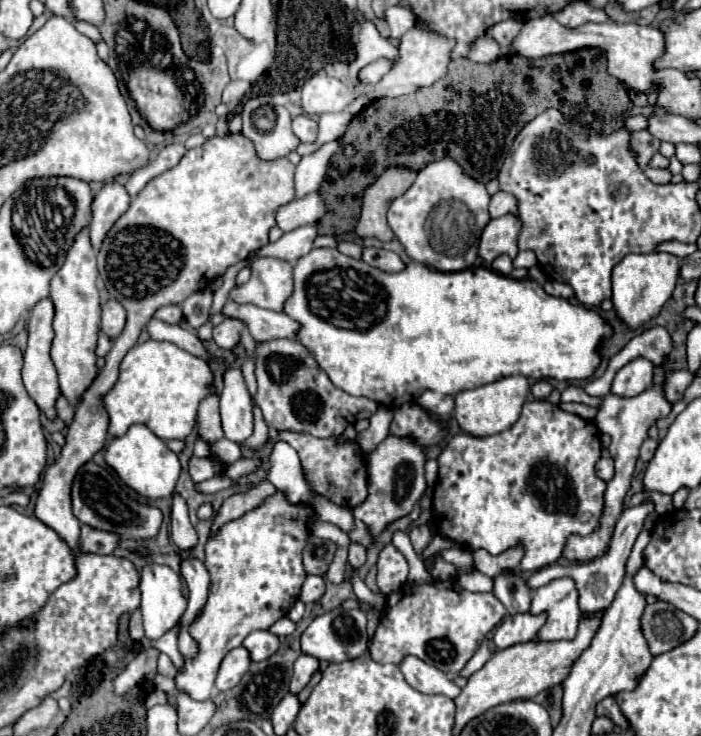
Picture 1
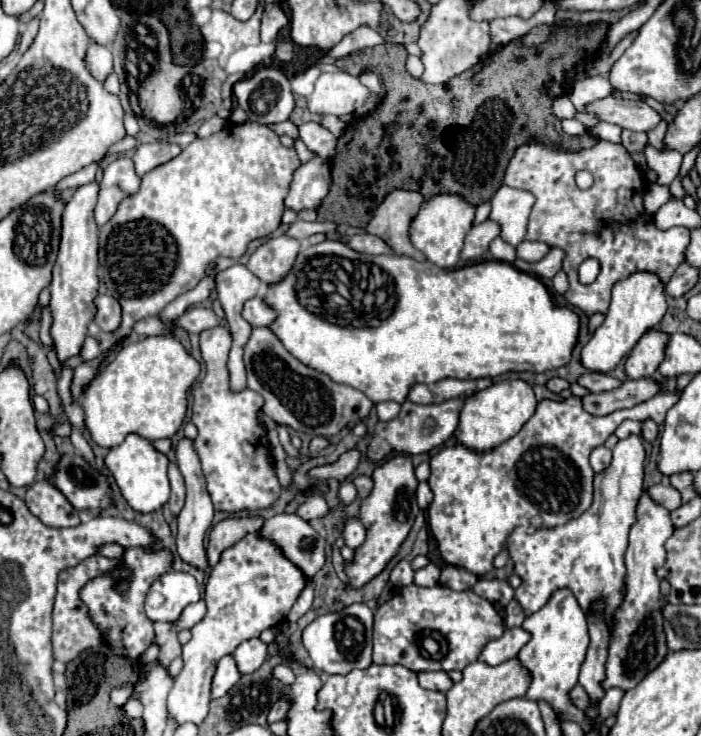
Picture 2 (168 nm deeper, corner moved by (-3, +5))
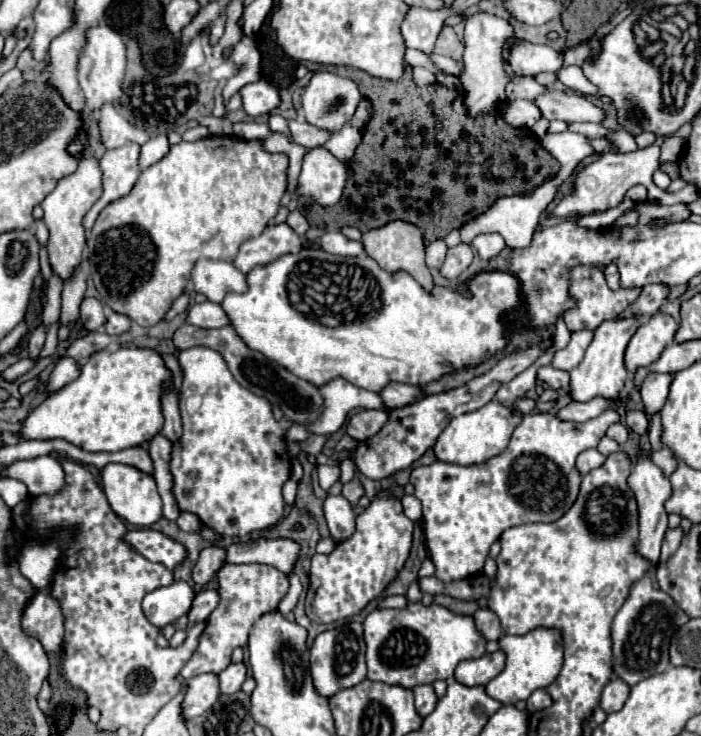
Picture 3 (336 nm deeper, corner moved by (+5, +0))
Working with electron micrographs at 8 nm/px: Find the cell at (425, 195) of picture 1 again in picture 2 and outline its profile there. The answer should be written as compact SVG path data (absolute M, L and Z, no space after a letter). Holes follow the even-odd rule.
M438 193L430 199L424 199L416 217L410 221L410 241L416 249L424 253L428 261L438 267L452 269L460 263L460 253L464 247L464 237L472 229L476 205L458 193Z

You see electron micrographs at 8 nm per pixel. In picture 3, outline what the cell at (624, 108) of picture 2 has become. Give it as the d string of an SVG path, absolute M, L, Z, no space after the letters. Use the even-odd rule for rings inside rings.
M552 88L532 100L532 104L538 106L542 112L542 118L546 120L564 120L564 122L600 122L602 120L602 108L594 106L582 96L566 94L562 88Z

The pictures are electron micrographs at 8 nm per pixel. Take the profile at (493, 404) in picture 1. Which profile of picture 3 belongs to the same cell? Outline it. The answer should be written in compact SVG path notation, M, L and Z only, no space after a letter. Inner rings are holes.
M492 400L488 402L488 406L482 406L474 412L466 412L462 416L452 418L452 422L442 430L438 442L434 444L434 456L440 462L450 462L460 466L482 464L488 458L500 454L504 446L508 446L508 440L518 424L520 424L520 418L512 414L512 408L506 408L504 404Z

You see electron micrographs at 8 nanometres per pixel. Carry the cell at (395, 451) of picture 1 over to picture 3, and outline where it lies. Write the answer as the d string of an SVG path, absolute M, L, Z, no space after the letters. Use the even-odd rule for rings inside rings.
M382 492L368 508L364 514L356 516L356 532L344 540L338 542L334 552L330 554L314 554L310 560L310 586L308 586L305 612L311 621L320 622L320 624L332 624L336 620L352 618L360 614L368 602L378 598L382 590L396 580L398 572L402 570L410 548L412 548L412 530L414 522L406 518L400 500L394 500L388 492Z

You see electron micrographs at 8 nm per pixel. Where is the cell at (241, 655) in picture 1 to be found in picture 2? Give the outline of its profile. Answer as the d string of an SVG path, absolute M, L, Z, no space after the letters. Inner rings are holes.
M226 655L218 661L216 673L214 673L214 681L212 681L212 697L224 697L224 693L228 693L228 689L232 689L232 685L236 685L236 681L240 679L240 671L238 665L234 661L232 655Z

